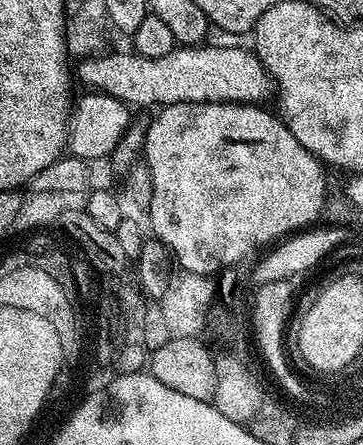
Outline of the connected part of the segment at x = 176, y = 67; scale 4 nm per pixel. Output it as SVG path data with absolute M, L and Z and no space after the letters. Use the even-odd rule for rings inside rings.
M215 44L178 46L168 56L145 58L127 54L95 53L81 59L76 78L91 91L111 94L131 108L161 108L177 102L240 102L262 104L272 94L270 73L260 64L253 49L218 47Z

